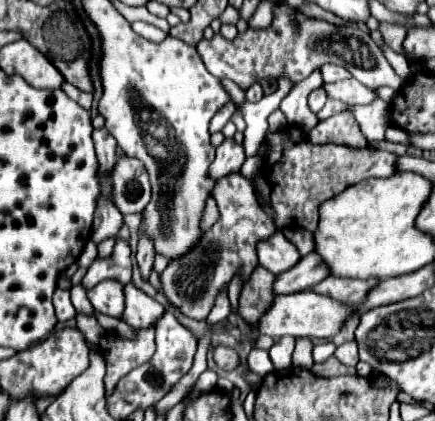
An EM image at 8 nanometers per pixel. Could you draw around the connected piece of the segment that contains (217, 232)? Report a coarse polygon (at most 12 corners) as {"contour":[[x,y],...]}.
{"contour":[[242,174],[214,186],[218,222],[160,274],[184,316],[206,320],[276,230]]}

